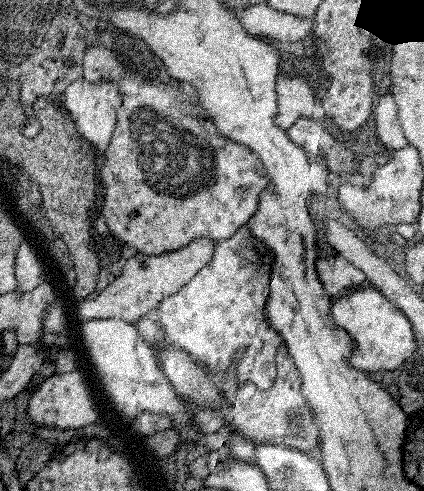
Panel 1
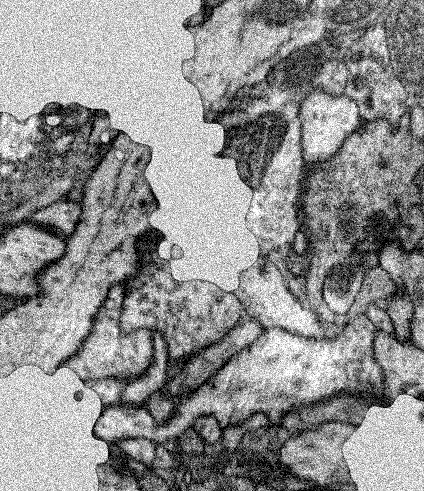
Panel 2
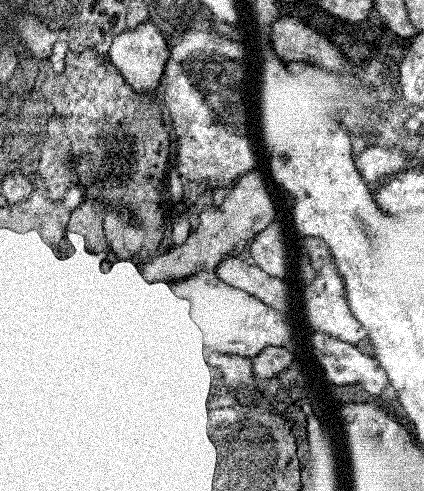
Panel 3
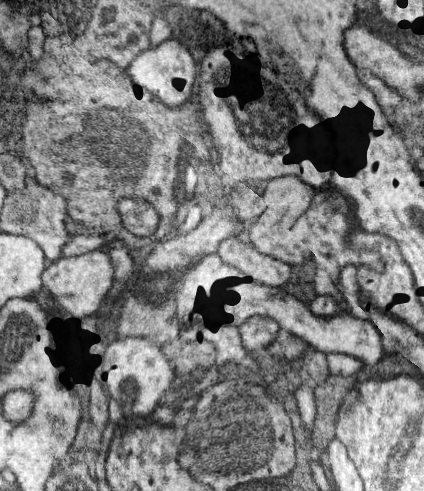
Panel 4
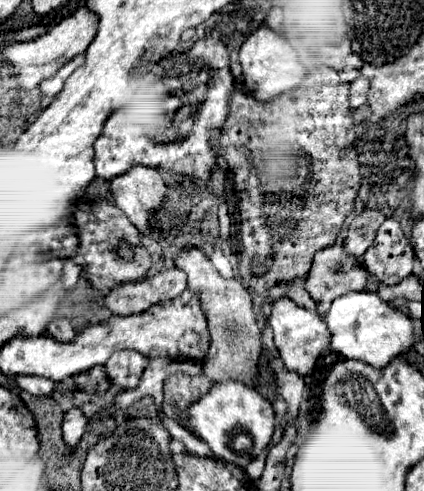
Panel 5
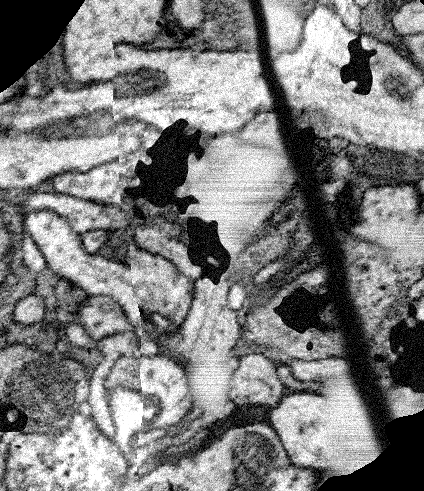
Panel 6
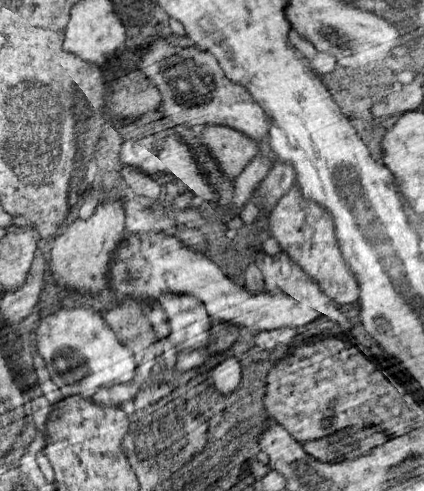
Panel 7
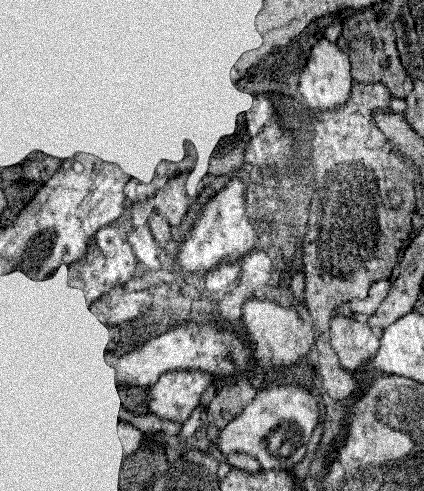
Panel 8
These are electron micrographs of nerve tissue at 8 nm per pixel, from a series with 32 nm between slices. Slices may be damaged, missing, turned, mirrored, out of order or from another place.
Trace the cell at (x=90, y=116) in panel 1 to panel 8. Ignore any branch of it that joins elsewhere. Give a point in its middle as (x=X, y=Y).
(x=325, y=83)

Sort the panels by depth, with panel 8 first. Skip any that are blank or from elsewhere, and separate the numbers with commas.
8, 7, 6, 5, 4, 3, 2, 1

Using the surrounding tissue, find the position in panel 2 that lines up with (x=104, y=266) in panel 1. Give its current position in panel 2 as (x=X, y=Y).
(x=297, y=276)

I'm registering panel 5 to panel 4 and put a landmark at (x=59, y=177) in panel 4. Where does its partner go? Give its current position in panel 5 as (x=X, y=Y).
(x=319, y=230)

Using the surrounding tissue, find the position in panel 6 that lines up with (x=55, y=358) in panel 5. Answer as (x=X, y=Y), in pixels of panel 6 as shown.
(x=65, y=257)

